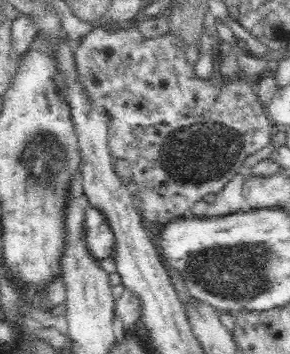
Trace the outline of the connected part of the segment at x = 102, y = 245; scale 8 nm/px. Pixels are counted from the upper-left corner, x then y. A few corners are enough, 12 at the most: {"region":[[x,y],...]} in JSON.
{"region":[[87,206],[87,233],[93,255],[109,259],[116,235],[107,212]]}

